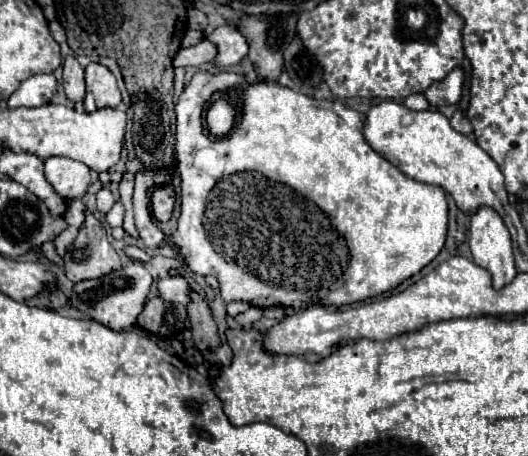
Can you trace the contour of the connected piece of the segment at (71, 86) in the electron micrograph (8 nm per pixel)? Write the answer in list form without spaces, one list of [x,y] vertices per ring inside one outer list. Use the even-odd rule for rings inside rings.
[[[67,56],[63,62],[63,88],[71,102],[81,102],[85,98],[83,68],[75,60],[75,56]]]

